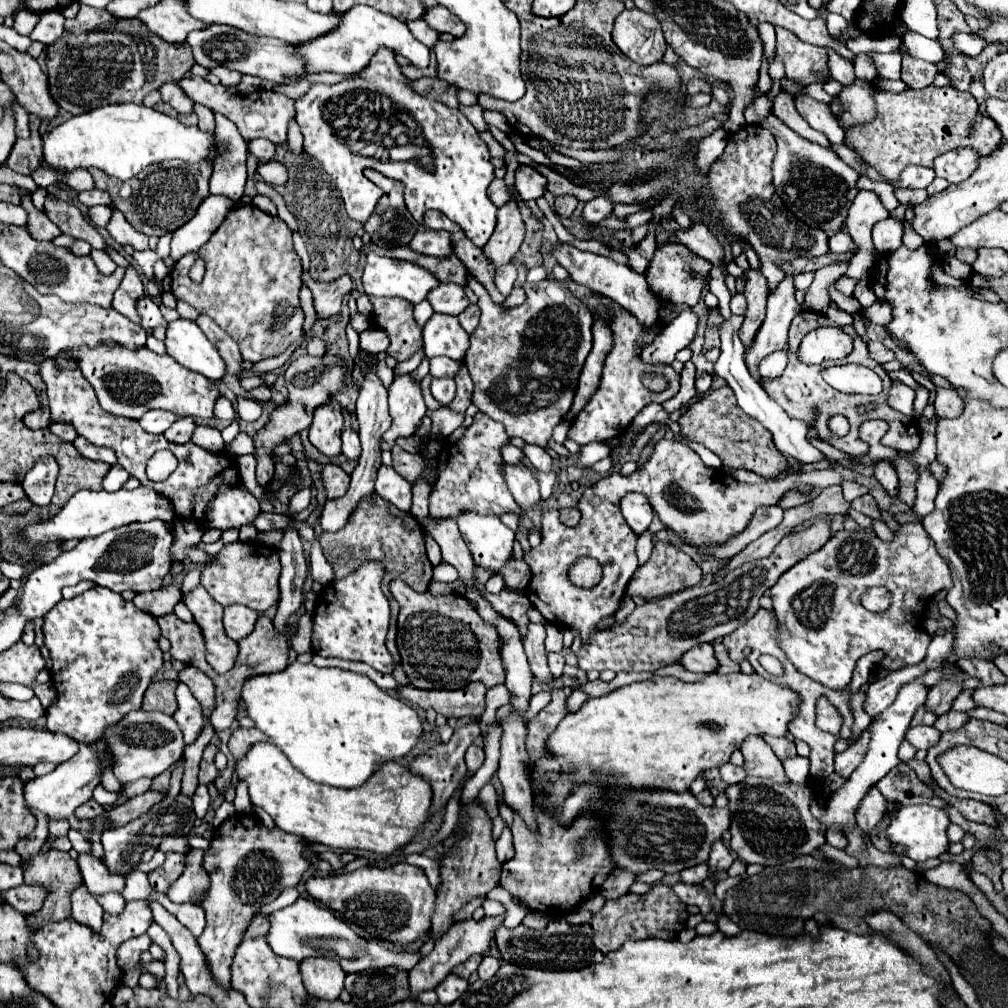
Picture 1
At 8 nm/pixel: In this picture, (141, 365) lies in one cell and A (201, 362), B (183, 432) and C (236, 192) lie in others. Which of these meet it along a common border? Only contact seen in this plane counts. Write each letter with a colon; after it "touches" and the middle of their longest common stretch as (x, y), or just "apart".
A: touches (189, 369)
B: touches (187, 416)
C: apart

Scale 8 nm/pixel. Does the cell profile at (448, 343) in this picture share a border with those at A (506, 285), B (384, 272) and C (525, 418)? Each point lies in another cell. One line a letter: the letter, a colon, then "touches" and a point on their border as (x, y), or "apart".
A: apart
B: apart
C: touches (467, 348)

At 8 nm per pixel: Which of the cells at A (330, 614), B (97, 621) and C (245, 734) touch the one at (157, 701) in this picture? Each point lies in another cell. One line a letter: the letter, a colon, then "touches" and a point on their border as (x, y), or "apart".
A: apart
B: touches (143, 694)
C: apart

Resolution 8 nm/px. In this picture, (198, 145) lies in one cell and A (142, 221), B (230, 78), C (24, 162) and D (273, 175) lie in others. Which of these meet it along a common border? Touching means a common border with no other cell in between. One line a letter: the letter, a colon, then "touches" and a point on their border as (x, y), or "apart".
A: touches (106, 173)
B: apart
C: touches (41, 148)
D: apart

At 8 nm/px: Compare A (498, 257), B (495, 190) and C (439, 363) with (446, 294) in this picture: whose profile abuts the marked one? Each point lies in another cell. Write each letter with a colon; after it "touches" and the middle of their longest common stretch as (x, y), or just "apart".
A: apart
B: apart
C: apart

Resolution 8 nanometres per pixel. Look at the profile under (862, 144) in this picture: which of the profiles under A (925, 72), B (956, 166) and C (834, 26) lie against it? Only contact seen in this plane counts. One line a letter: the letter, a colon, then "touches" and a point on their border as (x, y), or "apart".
A: touches (920, 87)
B: touches (955, 148)
C: apart

